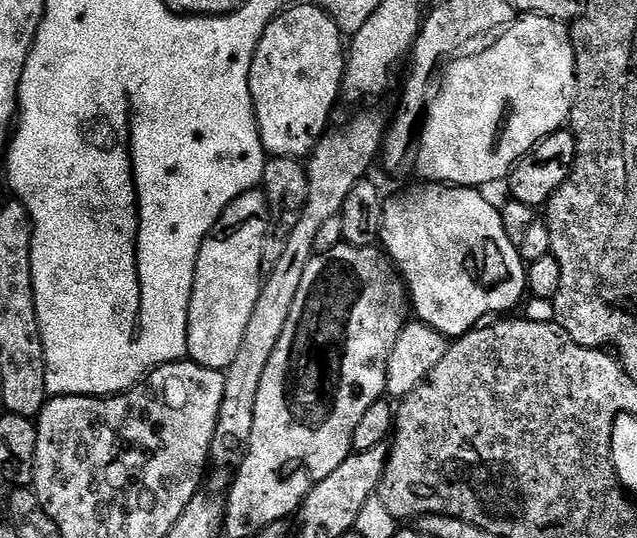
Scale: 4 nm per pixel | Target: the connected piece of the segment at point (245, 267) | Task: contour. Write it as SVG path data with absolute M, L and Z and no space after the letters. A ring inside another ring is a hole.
M248 190L225 209L215 227L203 238L197 254L195 273L189 281L191 301L187 304L187 356L202 368L225 370L233 362L235 348L241 342L243 328L249 322L249 314L259 297L261 255L269 235L267 210L269 211L269 203L264 193Z

